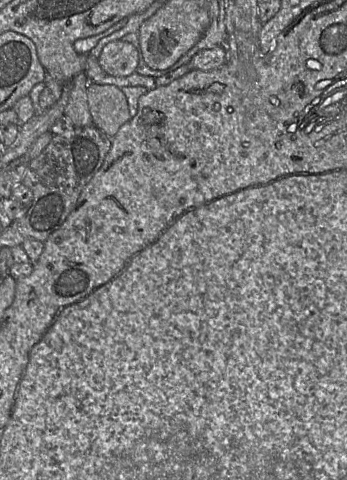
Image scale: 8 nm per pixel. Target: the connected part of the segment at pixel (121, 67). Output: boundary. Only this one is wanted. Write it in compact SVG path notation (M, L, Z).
M121 39L108 43L98 57L101 68L115 77L129 76L136 72L138 60L138 50Z

